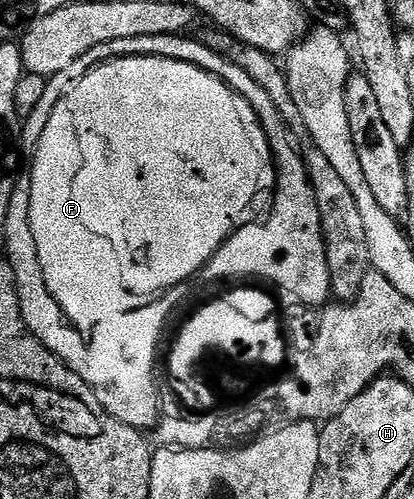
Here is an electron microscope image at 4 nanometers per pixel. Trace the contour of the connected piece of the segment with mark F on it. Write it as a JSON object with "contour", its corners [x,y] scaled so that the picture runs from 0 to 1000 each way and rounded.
{"contour":[[[280,114],[203,144],[191,158],[128,216],[109,246],[116,255],[111,273],[82,285],[85,317],[75,323],[70,353],[70,447],[80,487],[89,487],[89,519],[109,577],[123,585],[162,641],[191,659],[217,659],[242,651],[256,635],[353,621],[353,611],[374,601],[382,605],[415,571],[449,563],[498,531],[570,459],[623,445],[655,415],[667,329],[611,214],[601,214],[594,198],[572,190],[572,182],[556,178],[536,158],[471,130],[411,122],[406,114]]]}

